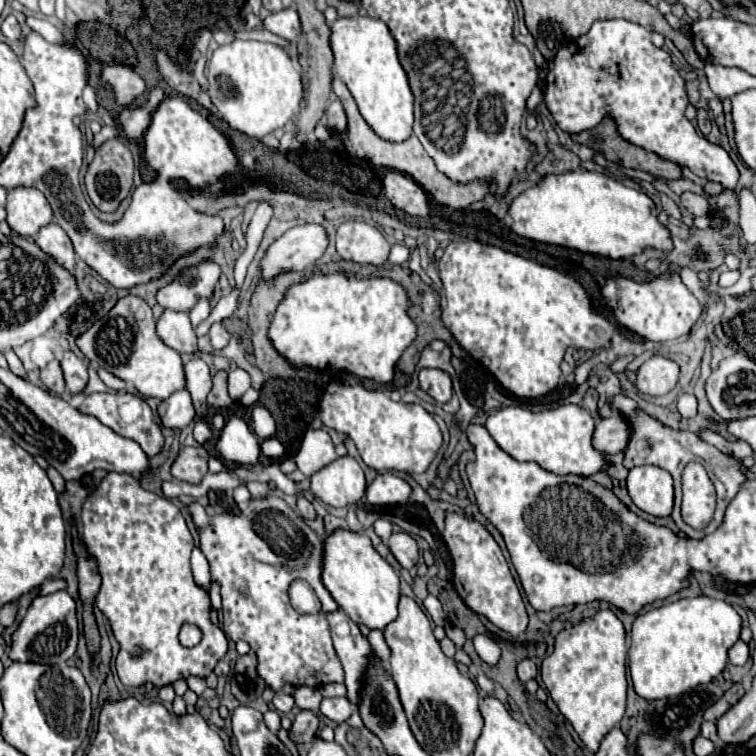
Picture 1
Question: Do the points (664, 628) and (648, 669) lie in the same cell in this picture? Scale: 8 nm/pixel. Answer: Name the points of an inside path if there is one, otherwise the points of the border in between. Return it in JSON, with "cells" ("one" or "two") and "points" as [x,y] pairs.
{"cells":"one","points":[[648,649]]}

